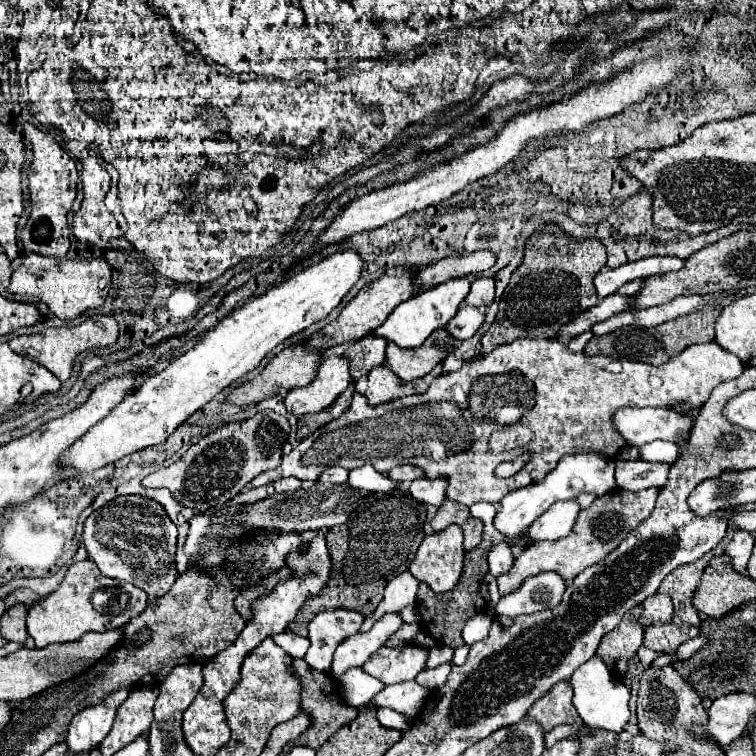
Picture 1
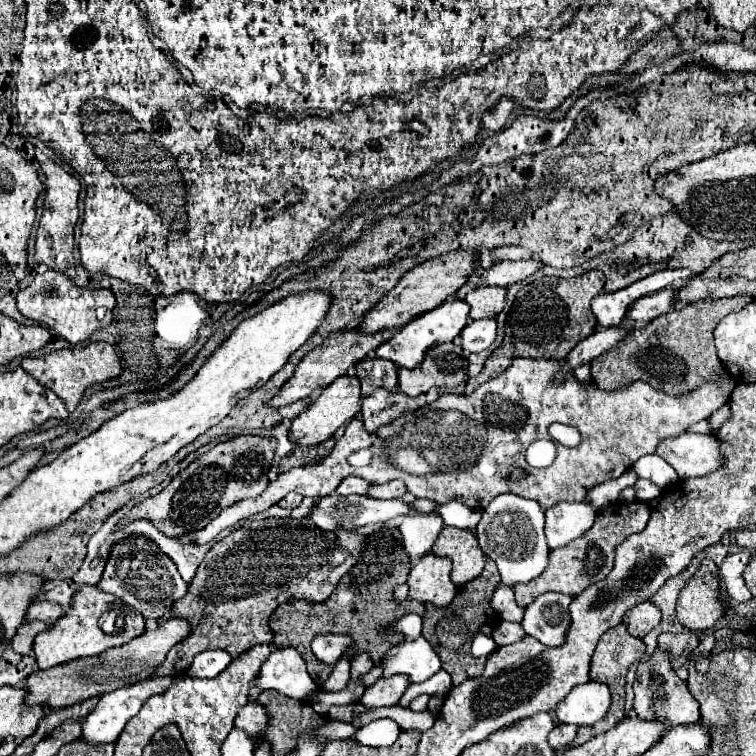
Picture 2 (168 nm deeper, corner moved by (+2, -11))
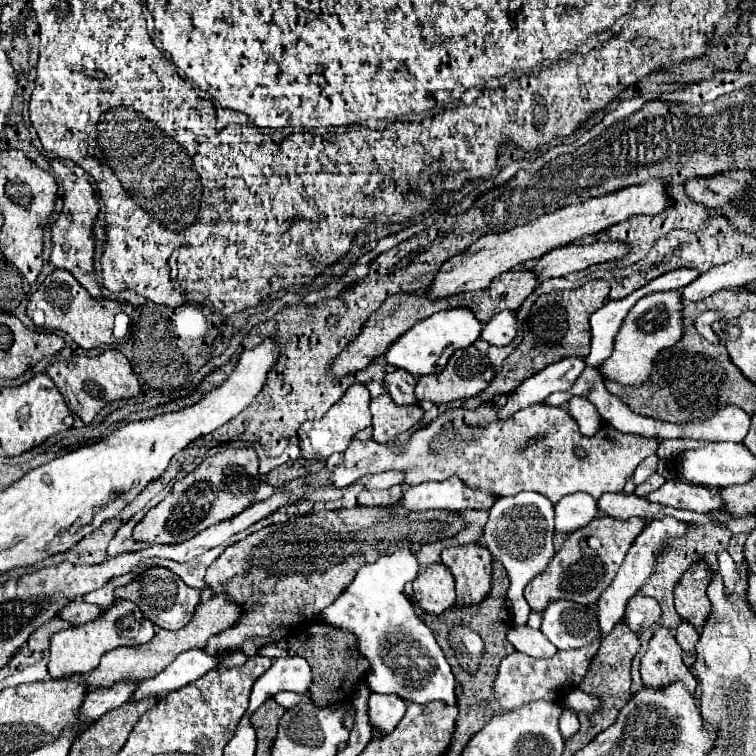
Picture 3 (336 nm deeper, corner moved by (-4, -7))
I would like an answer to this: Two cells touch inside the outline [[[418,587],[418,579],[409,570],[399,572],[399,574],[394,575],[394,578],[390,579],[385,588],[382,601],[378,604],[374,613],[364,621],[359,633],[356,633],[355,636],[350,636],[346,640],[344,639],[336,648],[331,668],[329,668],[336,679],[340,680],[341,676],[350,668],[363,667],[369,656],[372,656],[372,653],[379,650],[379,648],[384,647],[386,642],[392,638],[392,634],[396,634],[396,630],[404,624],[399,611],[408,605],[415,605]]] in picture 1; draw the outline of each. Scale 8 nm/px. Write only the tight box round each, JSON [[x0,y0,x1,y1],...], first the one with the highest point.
[[359,570,418,633],[330,611,404,679]]

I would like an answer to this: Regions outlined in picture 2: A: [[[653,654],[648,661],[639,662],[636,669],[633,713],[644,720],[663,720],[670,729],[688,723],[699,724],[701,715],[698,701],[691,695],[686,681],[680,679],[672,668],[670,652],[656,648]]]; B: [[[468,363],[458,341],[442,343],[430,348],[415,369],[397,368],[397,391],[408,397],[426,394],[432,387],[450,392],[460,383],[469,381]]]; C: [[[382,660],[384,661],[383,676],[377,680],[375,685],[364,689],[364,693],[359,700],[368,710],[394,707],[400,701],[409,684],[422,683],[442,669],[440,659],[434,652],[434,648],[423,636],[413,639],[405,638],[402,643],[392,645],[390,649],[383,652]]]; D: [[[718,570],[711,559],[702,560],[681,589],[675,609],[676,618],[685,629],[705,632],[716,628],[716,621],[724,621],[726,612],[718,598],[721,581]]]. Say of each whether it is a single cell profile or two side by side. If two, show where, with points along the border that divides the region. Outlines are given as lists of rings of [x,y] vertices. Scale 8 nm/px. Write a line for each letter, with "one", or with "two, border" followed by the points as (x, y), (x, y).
A: one
B: one
C: two, border (382, 676), (388, 677), (401, 673), (407, 678), (409, 683)
D: one

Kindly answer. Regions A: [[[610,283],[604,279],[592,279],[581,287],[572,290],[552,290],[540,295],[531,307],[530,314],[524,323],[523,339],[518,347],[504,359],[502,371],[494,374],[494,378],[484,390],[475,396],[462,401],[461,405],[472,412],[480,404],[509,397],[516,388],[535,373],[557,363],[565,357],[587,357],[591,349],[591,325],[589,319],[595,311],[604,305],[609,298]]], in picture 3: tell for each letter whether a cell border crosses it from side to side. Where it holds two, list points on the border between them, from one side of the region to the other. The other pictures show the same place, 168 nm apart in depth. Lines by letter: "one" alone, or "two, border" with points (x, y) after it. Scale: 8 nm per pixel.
A: one

